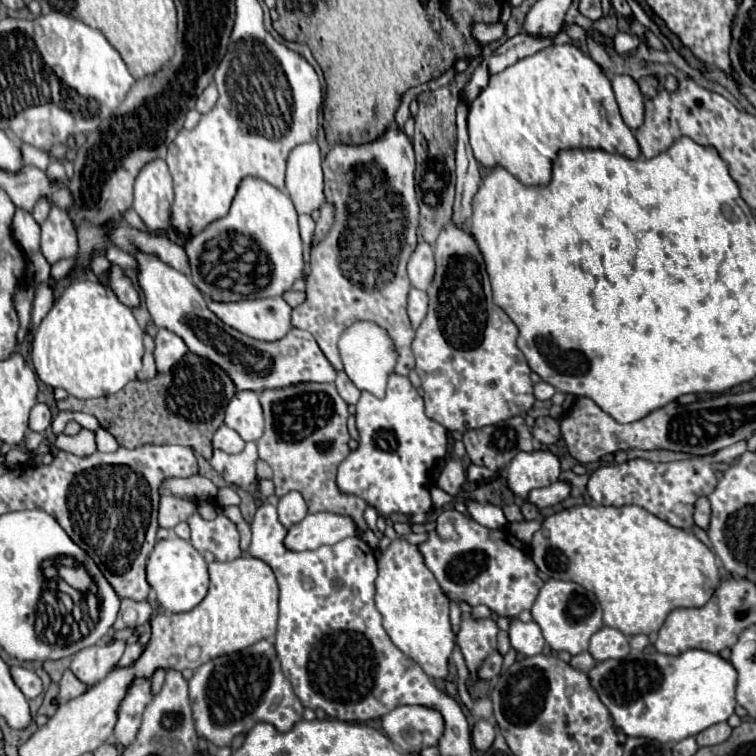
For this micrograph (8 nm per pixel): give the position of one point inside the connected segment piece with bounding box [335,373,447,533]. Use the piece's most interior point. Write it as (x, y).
(391, 469)

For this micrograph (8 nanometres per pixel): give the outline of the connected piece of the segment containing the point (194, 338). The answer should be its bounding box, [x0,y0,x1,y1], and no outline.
[133,253,337,391]

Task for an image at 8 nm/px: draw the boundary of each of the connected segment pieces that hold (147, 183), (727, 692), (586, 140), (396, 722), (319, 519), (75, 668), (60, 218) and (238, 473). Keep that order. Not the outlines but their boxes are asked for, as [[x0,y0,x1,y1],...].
[[133,159,173,231],[587,649,737,743],[469,45,641,185],[381,705,445,753],[283,513,355,551],[71,641,125,685],[41,205,77,265],[211,443,257,489]]

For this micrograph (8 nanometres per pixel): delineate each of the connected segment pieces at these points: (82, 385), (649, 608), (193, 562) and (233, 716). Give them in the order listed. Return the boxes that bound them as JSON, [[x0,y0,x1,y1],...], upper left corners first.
[[31,279,143,399],[531,505,719,637],[147,539,209,613],[189,639,303,747]]

